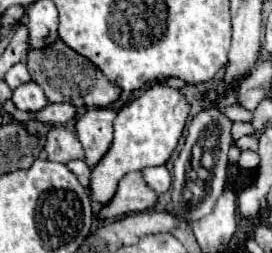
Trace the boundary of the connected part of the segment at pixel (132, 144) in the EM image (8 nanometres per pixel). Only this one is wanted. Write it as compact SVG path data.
M156 83L148 89L144 89L138 97L134 97L128 105L120 109L120 113L114 119L114 141L104 155L104 159L92 169L92 199L100 205L108 203L108 199L116 191L116 183L128 173L128 171L142 171L144 167L156 167L164 165L172 151L178 145L178 139L182 137L184 125L190 117L190 103L180 93L178 87L170 87L166 83Z

